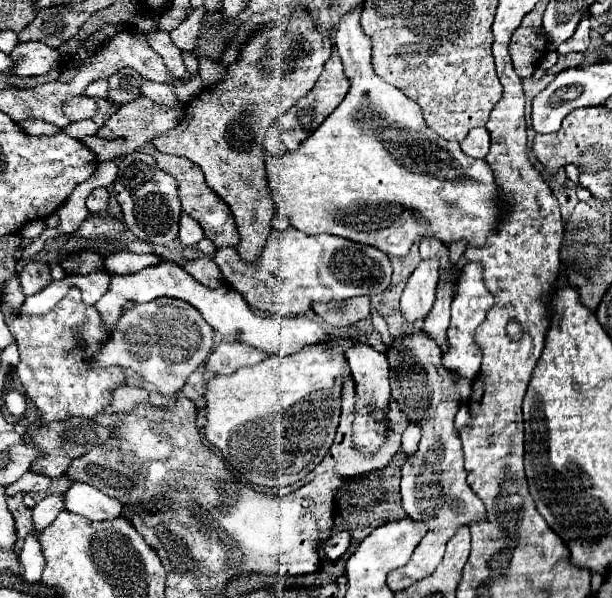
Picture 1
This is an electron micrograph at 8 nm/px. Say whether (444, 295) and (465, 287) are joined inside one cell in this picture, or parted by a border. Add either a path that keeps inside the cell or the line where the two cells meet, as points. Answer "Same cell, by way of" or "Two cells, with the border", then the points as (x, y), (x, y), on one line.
Two cells, with the border (442, 352), (447, 352), (449, 348), (449, 342), (447, 339), (447, 329), (450, 325), (450, 306), (454, 297), (454, 290)

